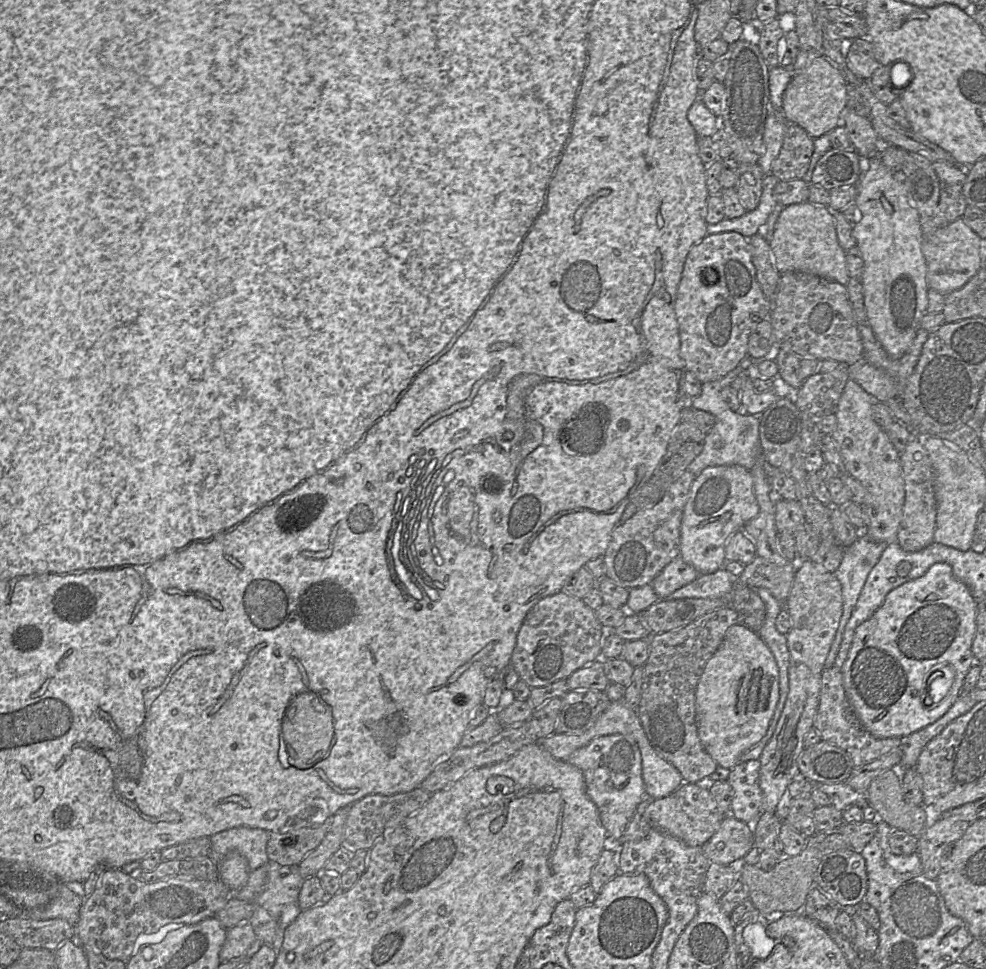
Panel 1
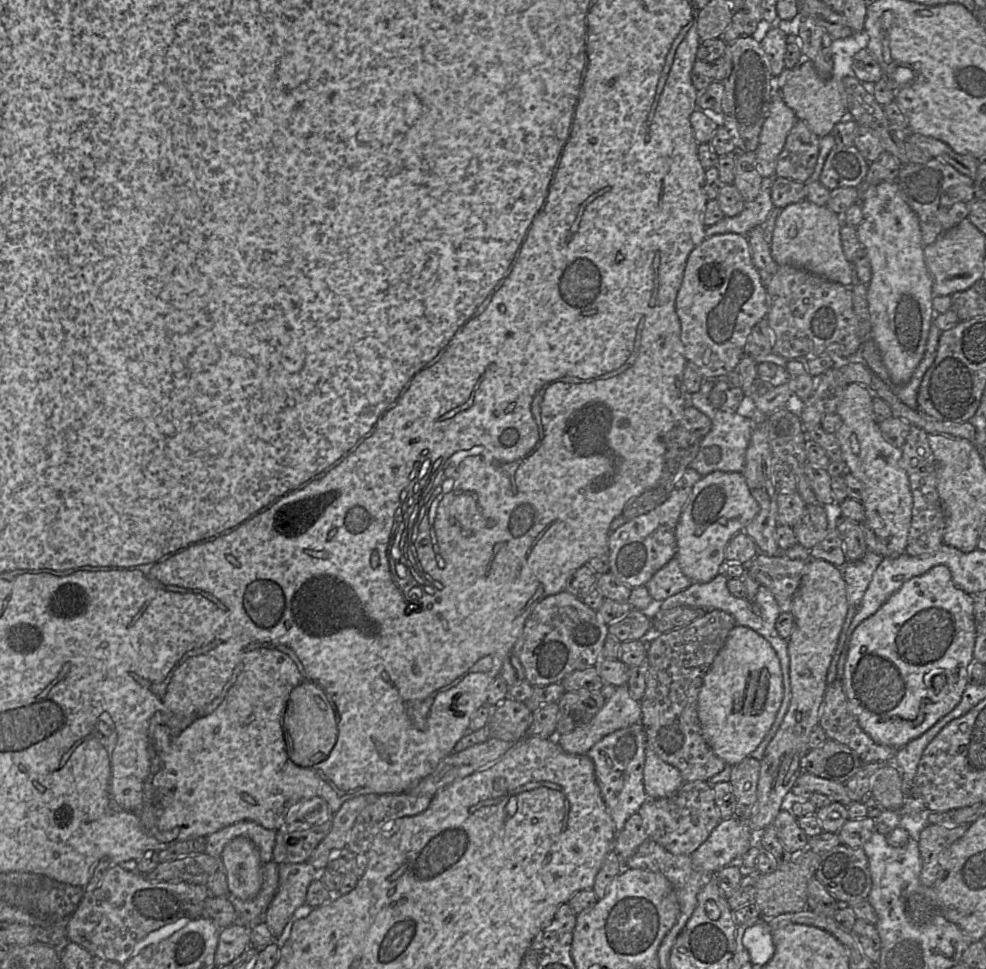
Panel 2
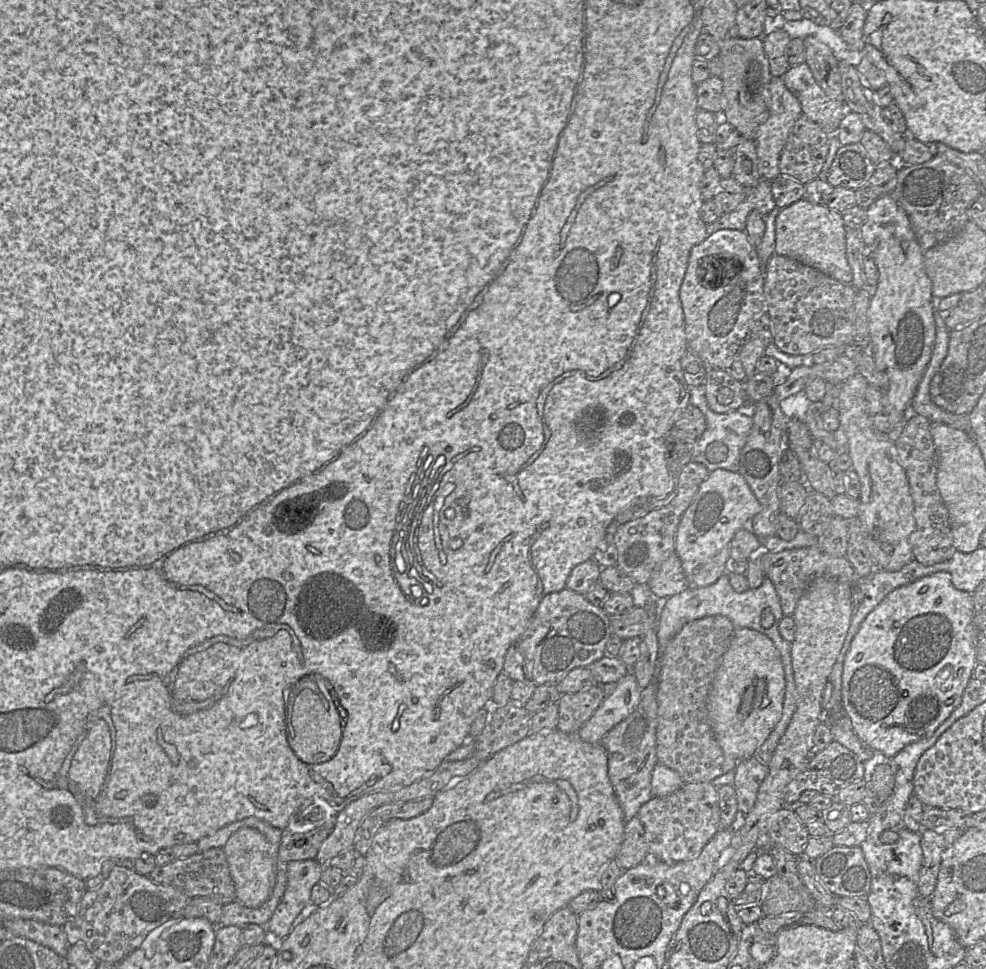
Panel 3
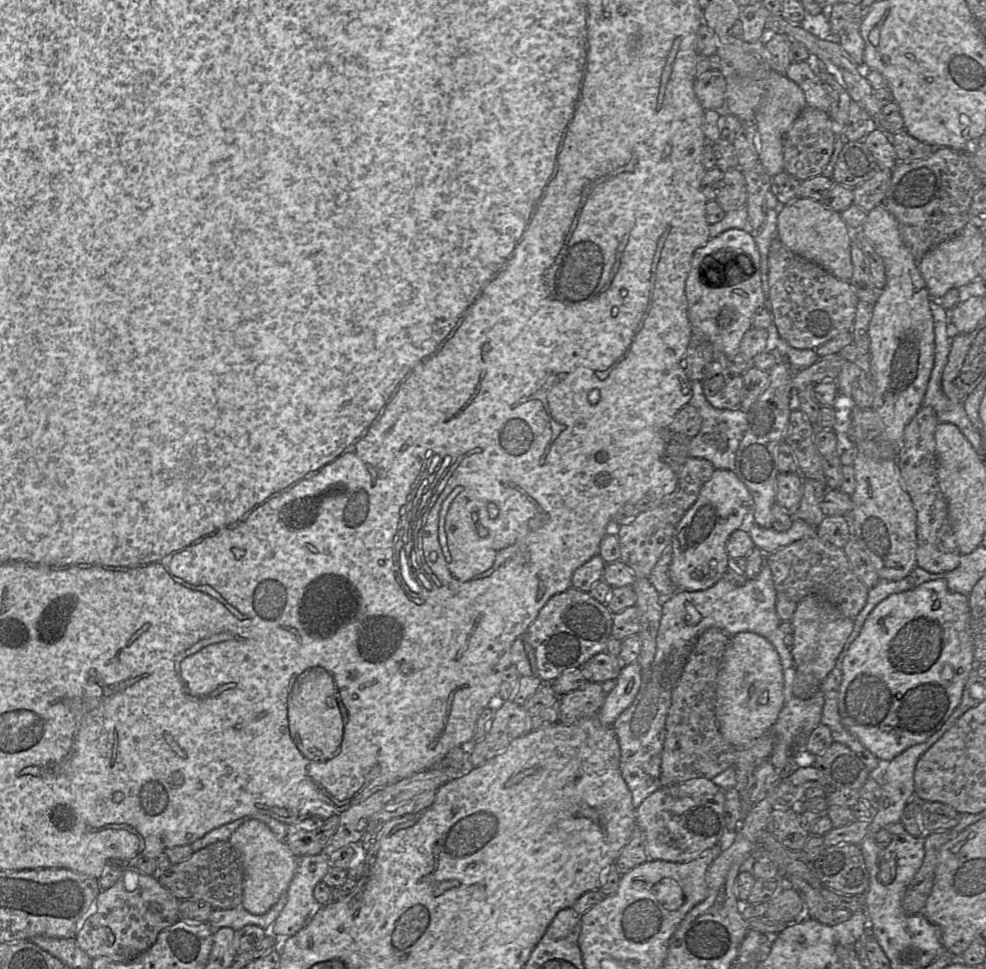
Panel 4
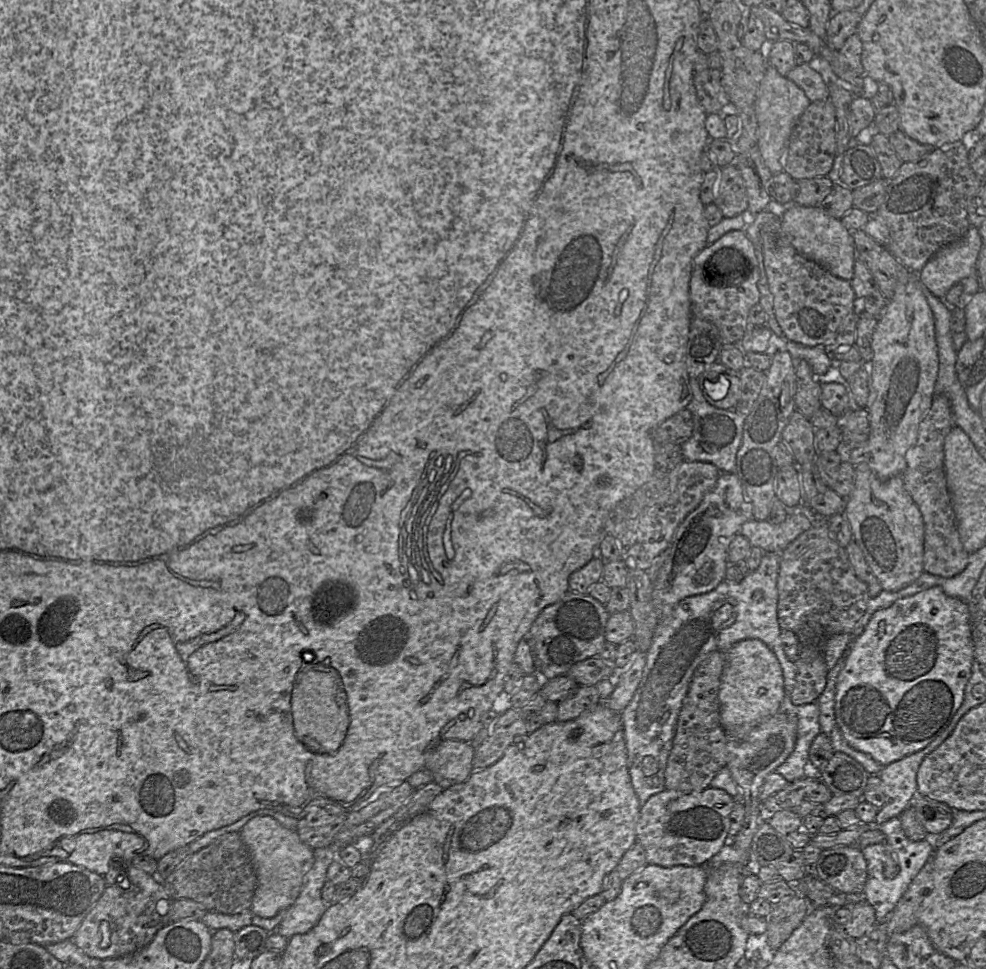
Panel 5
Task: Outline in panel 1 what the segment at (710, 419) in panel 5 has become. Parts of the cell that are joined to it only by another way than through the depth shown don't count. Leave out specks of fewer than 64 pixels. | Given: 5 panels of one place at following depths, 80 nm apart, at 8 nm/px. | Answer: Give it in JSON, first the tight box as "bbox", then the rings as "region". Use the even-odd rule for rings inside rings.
{"bbox":[687,365,761,476],"region":[[[738,365],[723,378],[703,383],[701,393],[693,398],[692,408],[709,412],[716,418],[715,425],[706,435],[703,450],[692,463],[690,463],[687,469],[696,476],[707,467],[721,465],[740,465],[747,470],[751,470],[755,465],[758,456],[761,454],[759,416],[740,415],[738,412],[731,410],[721,397],[721,391],[725,387],[731,385],[735,378],[740,374],[746,373],[742,370],[742,367]],[[716,441],[722,441],[723,446],[716,449],[714,447]]]}

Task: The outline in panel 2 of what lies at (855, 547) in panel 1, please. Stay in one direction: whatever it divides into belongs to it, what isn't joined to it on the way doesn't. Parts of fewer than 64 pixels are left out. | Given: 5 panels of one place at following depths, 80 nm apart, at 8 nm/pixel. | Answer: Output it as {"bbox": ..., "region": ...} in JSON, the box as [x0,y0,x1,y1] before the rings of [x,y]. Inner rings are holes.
{"bbox":[827,551,883,684],"region":[[[868,551],[861,559],[846,562],[842,567],[839,567],[846,583],[848,611],[828,669],[827,684],[837,679],[837,664],[846,642],[847,631],[858,611],[873,574],[883,558],[874,552]]]}

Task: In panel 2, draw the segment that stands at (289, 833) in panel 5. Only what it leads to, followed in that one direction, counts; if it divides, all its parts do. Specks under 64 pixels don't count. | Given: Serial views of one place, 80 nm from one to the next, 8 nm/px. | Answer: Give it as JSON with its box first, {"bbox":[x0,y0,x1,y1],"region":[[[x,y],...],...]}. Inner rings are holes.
{"bbox":[223,838,263,899],"region":[[[233,838],[223,848],[223,862],[231,897],[252,899],[261,890],[263,883],[259,851],[247,838]]]}

